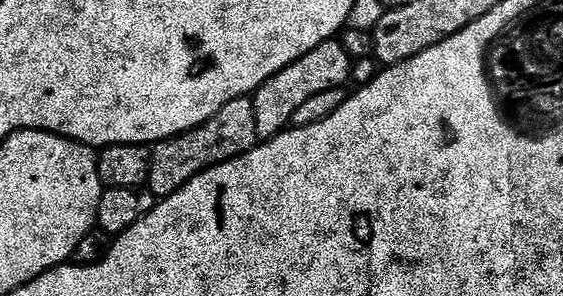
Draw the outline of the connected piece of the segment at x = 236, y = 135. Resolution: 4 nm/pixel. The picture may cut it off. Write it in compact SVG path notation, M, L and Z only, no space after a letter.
M252 97L236 98L231 104L223 104L211 120L207 120L195 130L189 130L174 138L156 143L151 150L151 168L147 188L154 199L160 200L179 192L195 176L207 168L218 166L221 162L231 160L240 154L246 154L252 146L258 145L255 132L255 108Z

